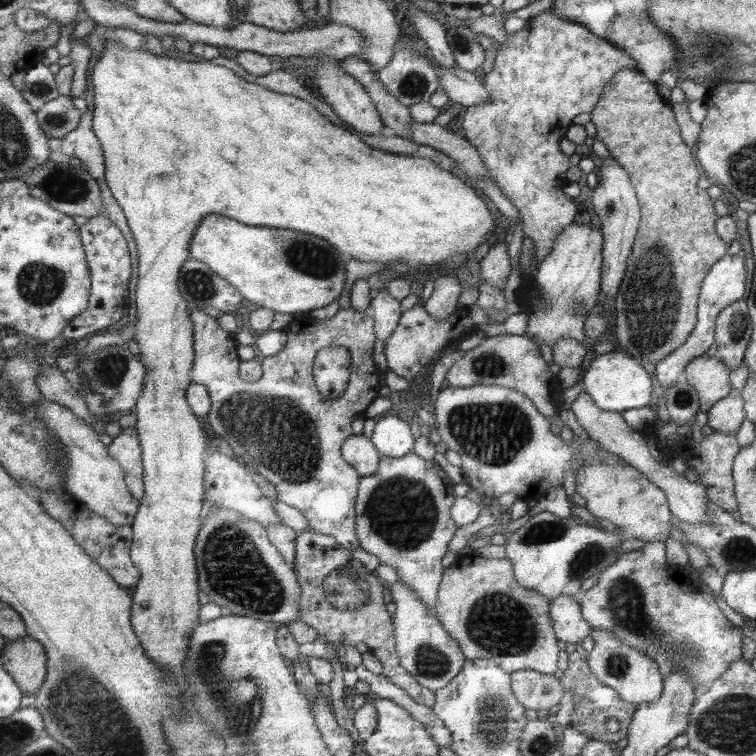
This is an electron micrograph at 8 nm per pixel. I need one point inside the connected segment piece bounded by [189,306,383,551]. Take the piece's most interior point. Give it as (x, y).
(292, 437)

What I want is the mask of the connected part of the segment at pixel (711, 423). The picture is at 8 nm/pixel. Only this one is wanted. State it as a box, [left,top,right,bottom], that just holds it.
[706,389,746,435]

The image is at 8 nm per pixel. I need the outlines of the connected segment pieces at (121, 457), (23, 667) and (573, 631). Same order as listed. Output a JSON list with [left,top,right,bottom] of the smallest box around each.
[[108,426,144,502],[1,635,47,695],[548,596,592,646]]

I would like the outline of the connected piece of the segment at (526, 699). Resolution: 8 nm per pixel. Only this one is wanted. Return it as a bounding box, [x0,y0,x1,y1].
[509,670,563,710]

